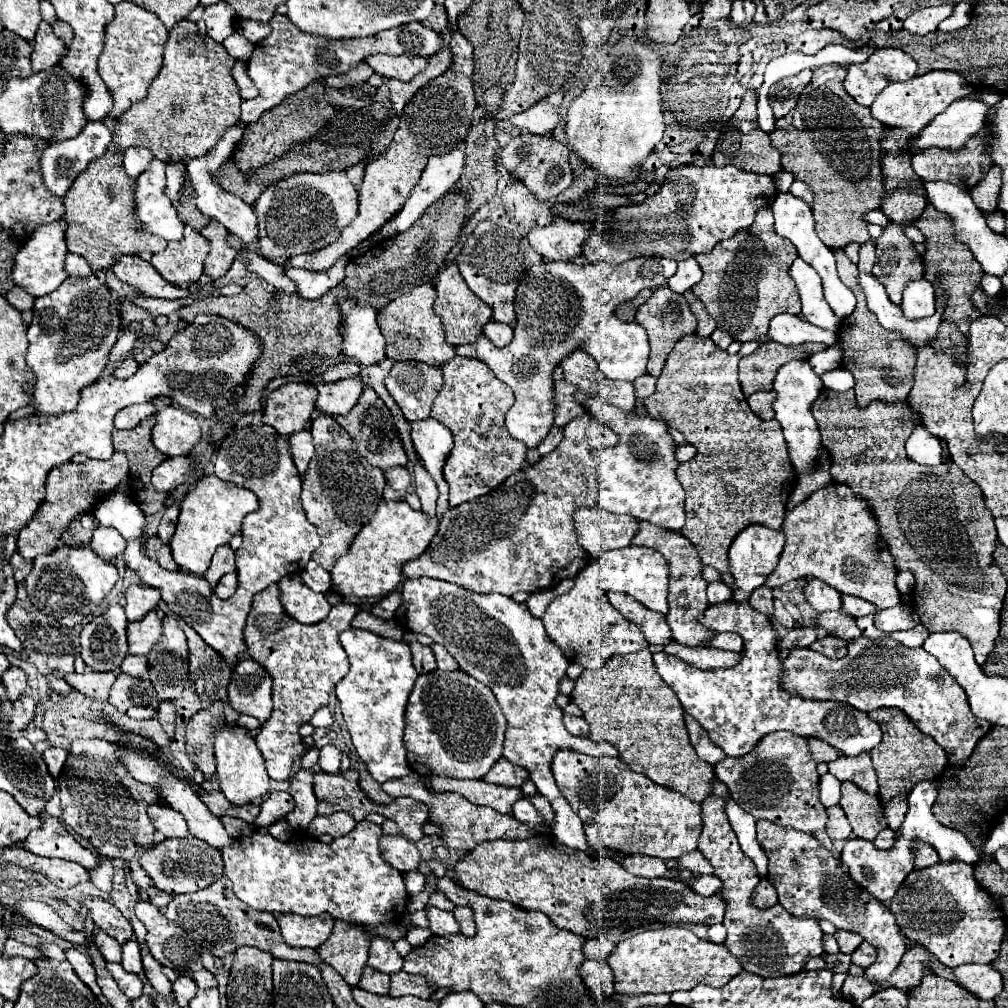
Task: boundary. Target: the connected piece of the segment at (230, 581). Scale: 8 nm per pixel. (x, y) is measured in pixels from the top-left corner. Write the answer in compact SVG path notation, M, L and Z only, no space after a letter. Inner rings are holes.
M231 572L227 576L223 576L215 588L215 594L219 598L229 598L233 592L237 590L237 572Z

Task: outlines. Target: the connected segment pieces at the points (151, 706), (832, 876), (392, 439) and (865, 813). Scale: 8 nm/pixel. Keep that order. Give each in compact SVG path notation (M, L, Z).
M127 674L117 676L109 692L109 704L137 720L155 718L159 710L159 698L153 684L143 678L131 678Z
M757 820L757 840L769 858L767 878L775 884L779 904L797 918L829 920L837 928L861 934L867 942L879 948L877 960L863 970L863 978L883 982L899 966L907 944L895 924L895 916L867 890L859 888L839 864L839 860L825 850L815 836L795 832L793 828L779 828L767 820Z
M365 388L359 402L355 404L355 408L347 416L341 416L341 418L337 416L335 420L349 432L349 436L353 438L355 450L361 452L361 456L365 456L371 466L377 466L381 470L389 470L395 466L407 466L409 458L403 450L403 442L397 434L393 416L391 416L389 408L383 404L383 400L375 394L373 388Z
M853 782L841 784L839 806L845 810L853 834L863 840L875 840L875 836L887 826L879 796L871 796L859 790Z

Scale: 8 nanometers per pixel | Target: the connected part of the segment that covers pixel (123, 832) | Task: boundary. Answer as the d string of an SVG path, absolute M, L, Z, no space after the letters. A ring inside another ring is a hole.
M73 740L67 764L63 766L63 772L59 776L59 790L65 824L71 826L79 836L89 840L99 856L131 862L155 844L155 826L147 816L147 806L161 804L163 798L159 796L155 786L143 784L129 774L127 766L121 760L119 744L107 740Z

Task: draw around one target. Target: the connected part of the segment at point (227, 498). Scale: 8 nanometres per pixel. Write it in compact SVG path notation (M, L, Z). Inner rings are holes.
M201 476L181 502L177 530L169 544L175 562L181 566L181 570L203 576L215 550L223 544L229 544L231 538L241 532L243 518L255 510L259 510L259 500L251 490L239 488L231 482L223 482L217 476Z

